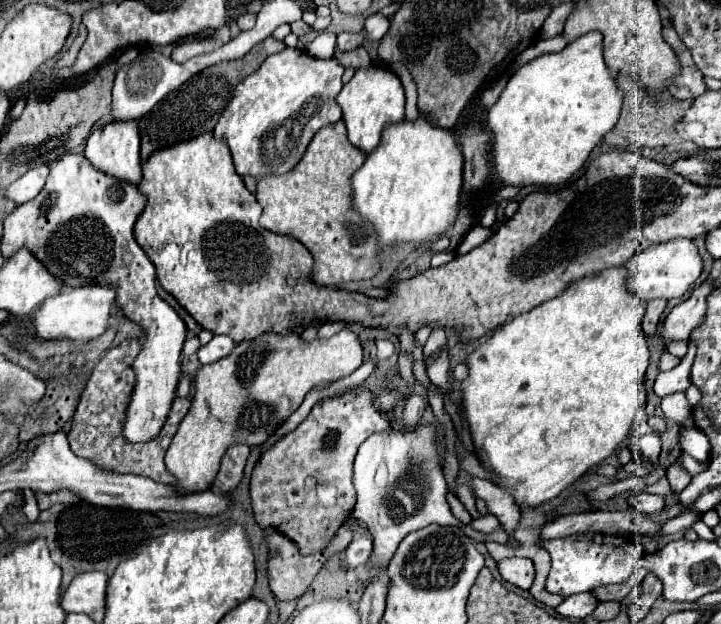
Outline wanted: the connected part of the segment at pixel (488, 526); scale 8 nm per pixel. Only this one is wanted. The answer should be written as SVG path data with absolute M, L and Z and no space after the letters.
M486 514L480 518L473 519L469 526L476 531L489 534L499 529L499 520L492 514Z

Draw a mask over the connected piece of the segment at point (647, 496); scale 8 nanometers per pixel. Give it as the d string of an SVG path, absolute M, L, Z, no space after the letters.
M632 492L630 496L628 496L628 502L638 510L638 512L646 512L646 514L650 514L650 512L660 512L662 508L664 508L664 498L660 498L660 496L656 496L656 494L650 494L650 492Z

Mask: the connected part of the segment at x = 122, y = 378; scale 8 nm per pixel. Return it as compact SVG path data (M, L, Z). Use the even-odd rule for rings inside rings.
M124 340L118 346L112 346L102 360L94 366L88 384L82 392L80 404L76 406L74 412L74 420L70 424L70 432L68 432L68 440L70 440L70 448L76 456L90 460L92 464L96 464L98 468L104 468L108 472L116 472L116 474L138 474L138 476L146 476L152 478L154 482L160 484L174 484L176 478L166 470L164 466L164 454L178 430L180 420L186 416L192 398L190 396L176 396L170 408L170 414L166 418L166 424L162 426L160 434L156 438L152 438L150 442L138 442L138 444L128 444L126 438L122 436L122 428L124 428L124 420L126 420L126 408L130 404L130 394L134 390L136 384L136 374L134 374L134 360L140 354L142 342L140 340Z

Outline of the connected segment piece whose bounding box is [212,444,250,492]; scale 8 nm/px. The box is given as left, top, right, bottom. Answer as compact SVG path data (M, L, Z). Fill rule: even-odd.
M248 444L230 446L228 452L224 454L224 458L222 458L222 468L220 468L218 476L214 478L212 486L216 486L222 492L236 490L240 480L242 480L242 472L244 472L244 464L246 464L248 454L250 454Z

